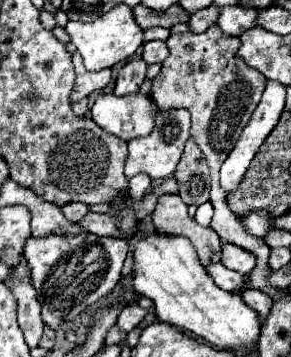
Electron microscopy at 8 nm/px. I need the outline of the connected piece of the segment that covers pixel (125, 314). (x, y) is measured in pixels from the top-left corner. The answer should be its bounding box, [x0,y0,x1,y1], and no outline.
[117,304,154,333]

